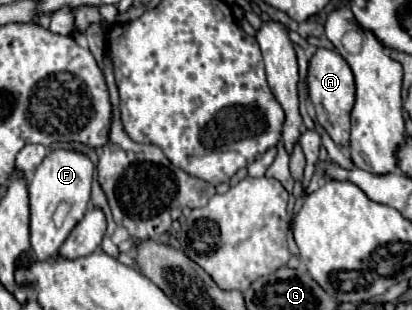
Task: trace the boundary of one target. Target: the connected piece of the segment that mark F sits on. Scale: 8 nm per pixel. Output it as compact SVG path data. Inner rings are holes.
M53 149L45 161L41 161L41 165L33 171L31 179L29 179L29 201L31 201L31 251L33 257L37 259L47 259L49 255L57 253L59 247L63 245L63 241L67 239L69 231L75 227L75 223L79 223L89 207L89 199L91 199L91 179L93 179L93 171L95 165L93 161L81 153L81 151L73 151L73 149ZM67 199L71 203L71 211L65 217L61 227L55 227L53 223L53 211L59 205L59 201Z

